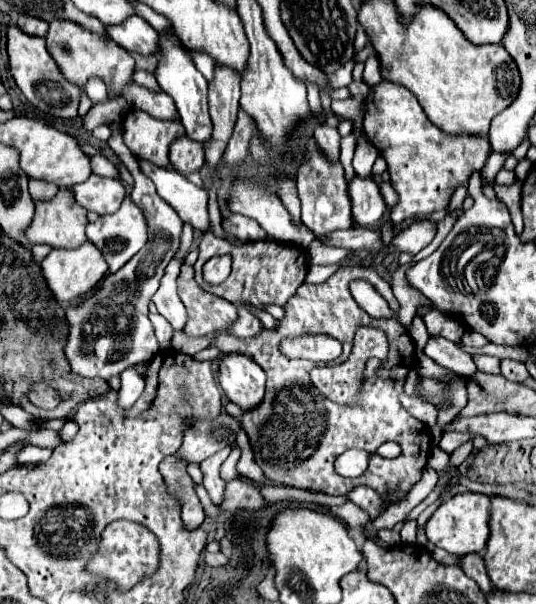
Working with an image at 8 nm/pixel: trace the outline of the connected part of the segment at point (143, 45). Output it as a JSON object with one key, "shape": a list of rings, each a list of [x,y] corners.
{"shape":[[[130,16],[120,24],[106,26],[108,36],[128,52],[138,54],[154,54],[158,32],[140,16]]]}

